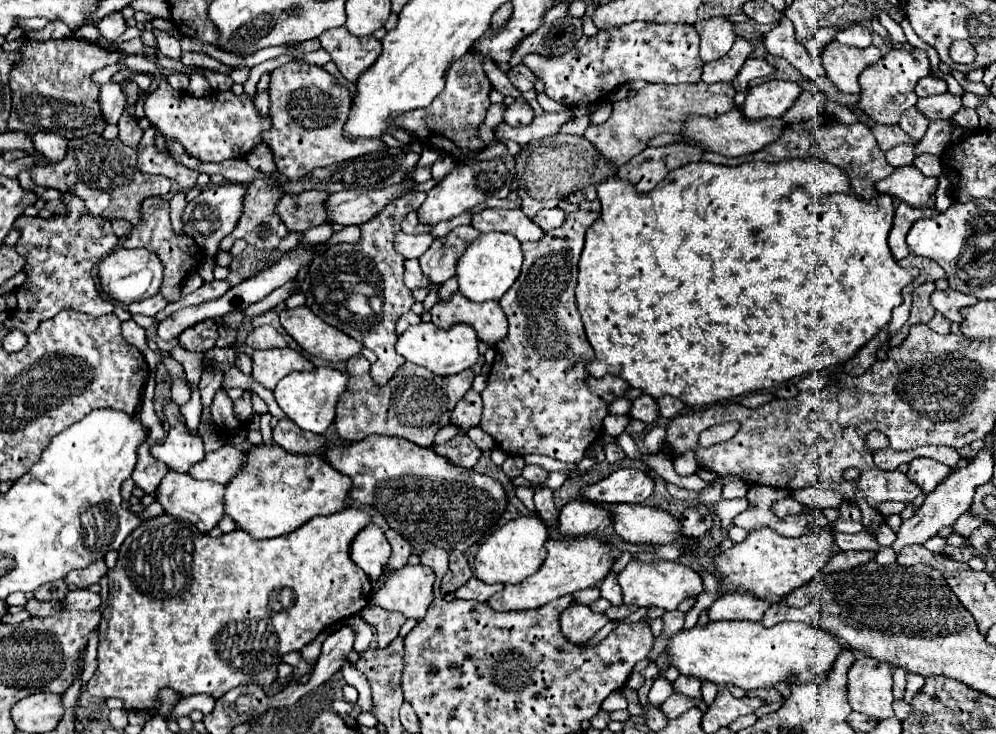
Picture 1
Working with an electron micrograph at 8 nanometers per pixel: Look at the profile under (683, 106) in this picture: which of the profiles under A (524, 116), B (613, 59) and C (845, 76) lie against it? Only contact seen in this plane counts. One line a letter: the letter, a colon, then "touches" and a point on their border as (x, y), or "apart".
A: apart
B: touches (674, 84)
C: apart

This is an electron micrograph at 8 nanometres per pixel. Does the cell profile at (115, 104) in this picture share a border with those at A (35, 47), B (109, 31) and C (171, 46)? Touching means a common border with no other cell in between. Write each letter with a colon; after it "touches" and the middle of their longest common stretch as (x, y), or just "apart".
A: touches (101, 107)
B: apart
C: apart

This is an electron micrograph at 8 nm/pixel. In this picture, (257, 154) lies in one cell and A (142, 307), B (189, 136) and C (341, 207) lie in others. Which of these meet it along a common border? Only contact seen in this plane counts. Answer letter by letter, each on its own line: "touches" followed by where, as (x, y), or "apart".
A: apart
B: touches (252, 149)
C: apart

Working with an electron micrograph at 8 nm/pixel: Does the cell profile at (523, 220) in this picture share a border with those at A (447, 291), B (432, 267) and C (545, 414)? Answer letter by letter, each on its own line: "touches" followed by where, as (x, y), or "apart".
A: apart
B: touches (476, 228)
C: touches (533, 240)

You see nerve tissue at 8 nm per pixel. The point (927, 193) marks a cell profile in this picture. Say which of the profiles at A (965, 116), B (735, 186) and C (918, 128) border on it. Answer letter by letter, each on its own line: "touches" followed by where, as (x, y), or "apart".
A: apart
B: touches (886, 193)
C: apart

